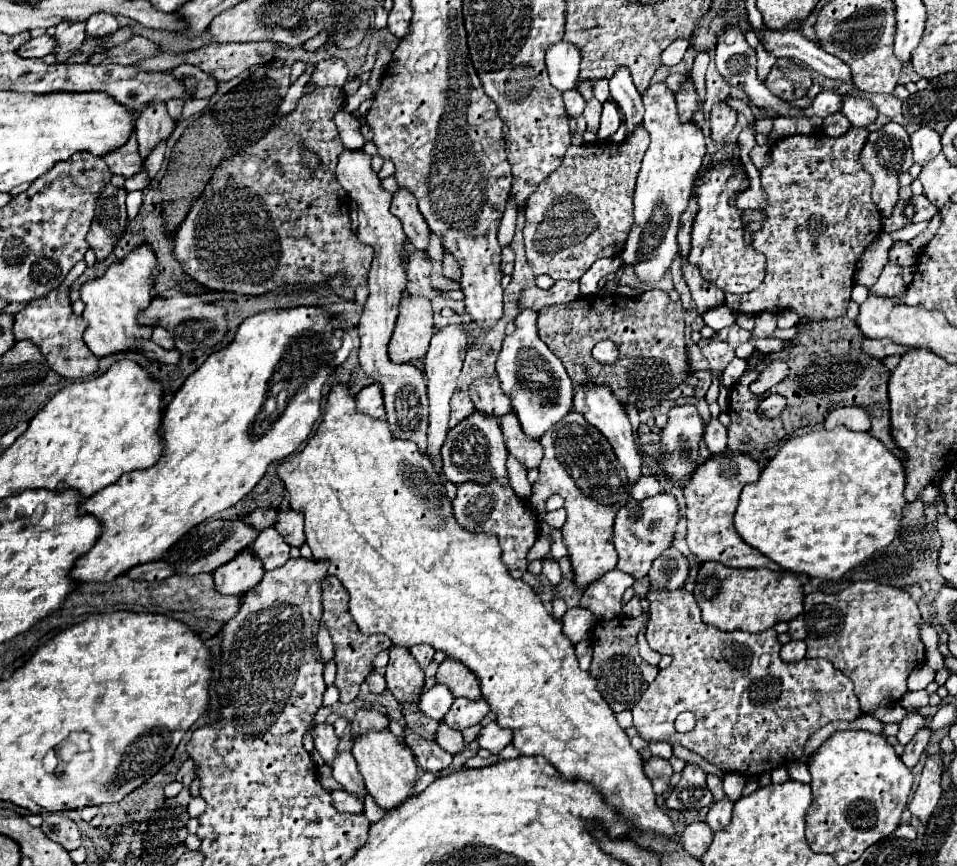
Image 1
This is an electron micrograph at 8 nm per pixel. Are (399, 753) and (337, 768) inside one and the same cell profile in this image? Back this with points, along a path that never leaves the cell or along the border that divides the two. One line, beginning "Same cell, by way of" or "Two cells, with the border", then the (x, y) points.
Two cells, with the border (351, 751), (352, 755), (354, 756), (354, 759), (356, 760), (358, 771), (360, 771), (362, 777), (364, 778), (364, 783), (367, 792)

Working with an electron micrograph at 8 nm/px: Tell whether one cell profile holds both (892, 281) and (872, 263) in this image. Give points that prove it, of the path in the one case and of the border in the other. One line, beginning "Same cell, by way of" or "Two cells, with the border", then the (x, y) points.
Two cells, with the border (869, 288), (878, 280), (878, 277), (880, 276), (882, 269), (886, 266), (886, 263), (889, 262)

